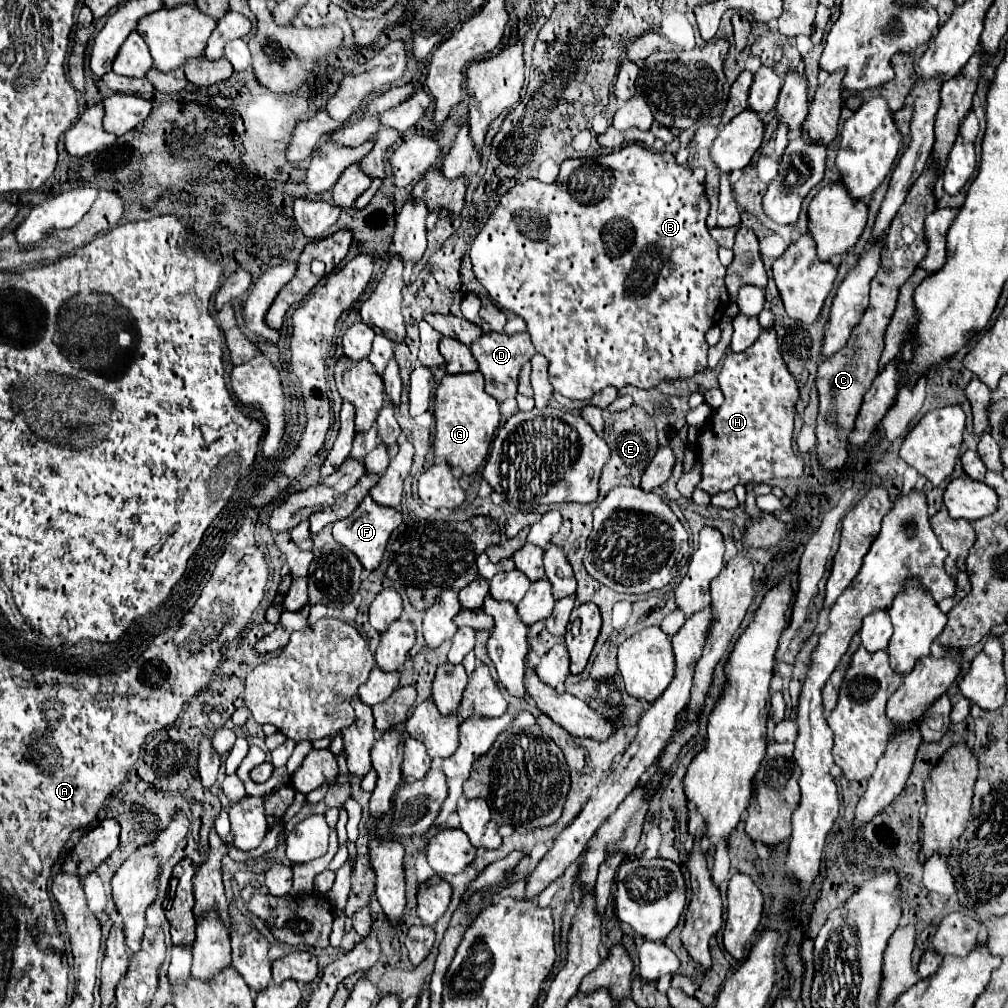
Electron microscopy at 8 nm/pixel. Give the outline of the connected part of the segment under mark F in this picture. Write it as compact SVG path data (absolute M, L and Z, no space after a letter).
M366 495L362 499L362 503L358 505L358 509L346 517L346 519L340 519L334 523L334 539L348 547L352 553L358 555L360 563L364 565L366 571L374 571L380 561L382 561L382 553L384 553L384 547L388 543L388 537L390 533L402 523L402 515L398 509L390 509L390 507L384 507L384 505L378 505L370 495Z

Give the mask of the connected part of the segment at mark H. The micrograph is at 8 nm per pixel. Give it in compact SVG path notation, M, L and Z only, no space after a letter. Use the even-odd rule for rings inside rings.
M762 329L754 345L742 353L728 353L722 361L720 371L720 389L724 393L724 403L714 411L714 417L708 421L708 427L702 427L698 441L698 459L702 463L702 481L698 483L710 495L720 491L730 491L734 485L748 483L768 483L774 477L800 477L804 461L800 453L794 453L792 447L792 429L794 429L794 405L798 401L798 385L790 375L782 355L778 353L776 331Z

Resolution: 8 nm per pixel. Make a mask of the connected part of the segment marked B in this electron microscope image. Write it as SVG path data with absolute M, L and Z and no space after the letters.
M634 143L610 155L598 155L590 159L566 159L560 165L560 173L554 183L546 185L538 179L528 179L524 183L516 183L500 199L498 207L492 211L472 243L470 259L474 265L474 275L488 289L498 307L504 307L526 321L532 345L550 363L548 381L552 383L554 391L562 393L568 399L590 399L594 393L602 391L608 385L616 389L622 389L626 385L652 389L662 381L690 379L692 375L706 369L708 343L704 339L704 333L722 319L726 307L730 305L730 297L724 285L726 267L722 267L722 263L718 261L718 243L712 239L706 227L708 207L710 201L706 197L706 171L678 165L674 155L668 151L654 153Z

